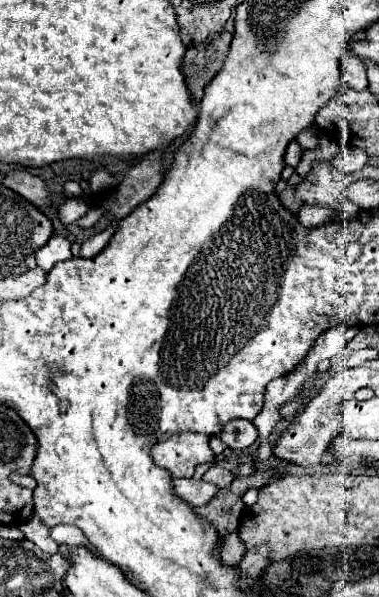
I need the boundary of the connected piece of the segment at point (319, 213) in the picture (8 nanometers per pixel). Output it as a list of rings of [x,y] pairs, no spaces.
[[[301,206],[297,216],[299,216],[299,222],[305,224],[307,228],[317,228],[317,226],[323,226],[325,222],[329,222],[329,218],[333,218],[333,212],[329,208],[321,208],[321,206]]]

